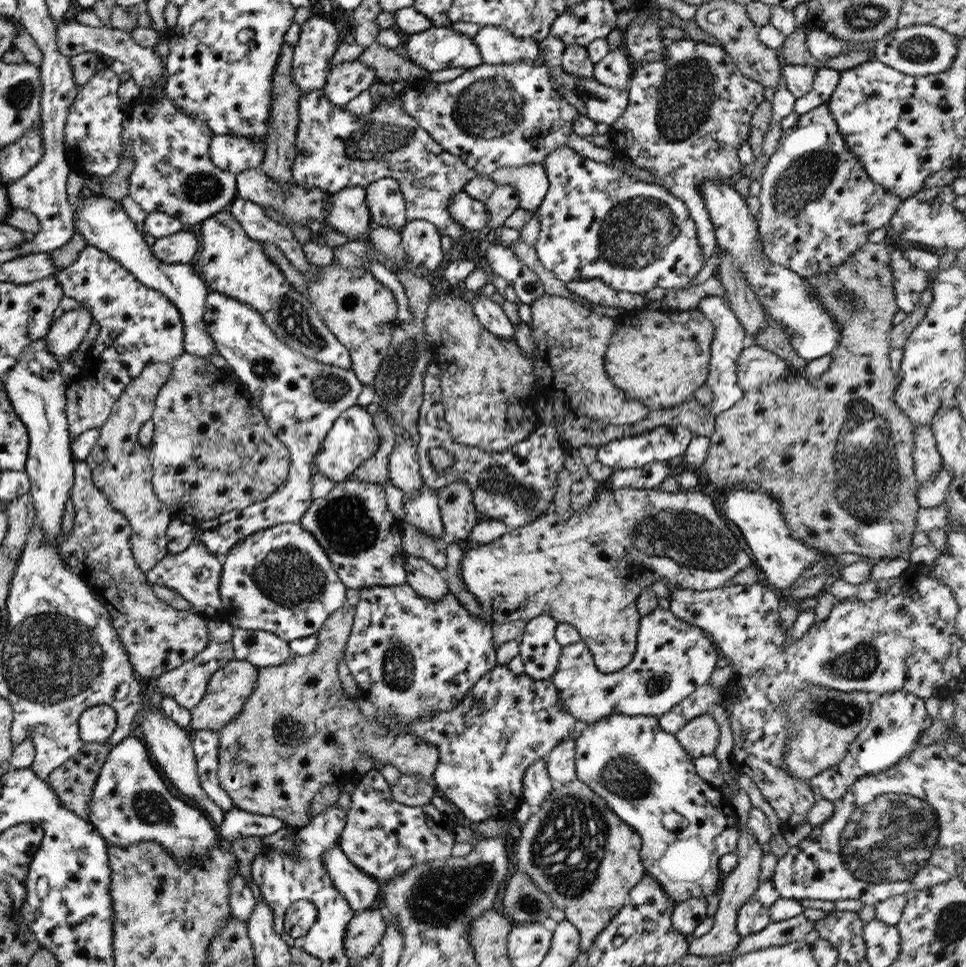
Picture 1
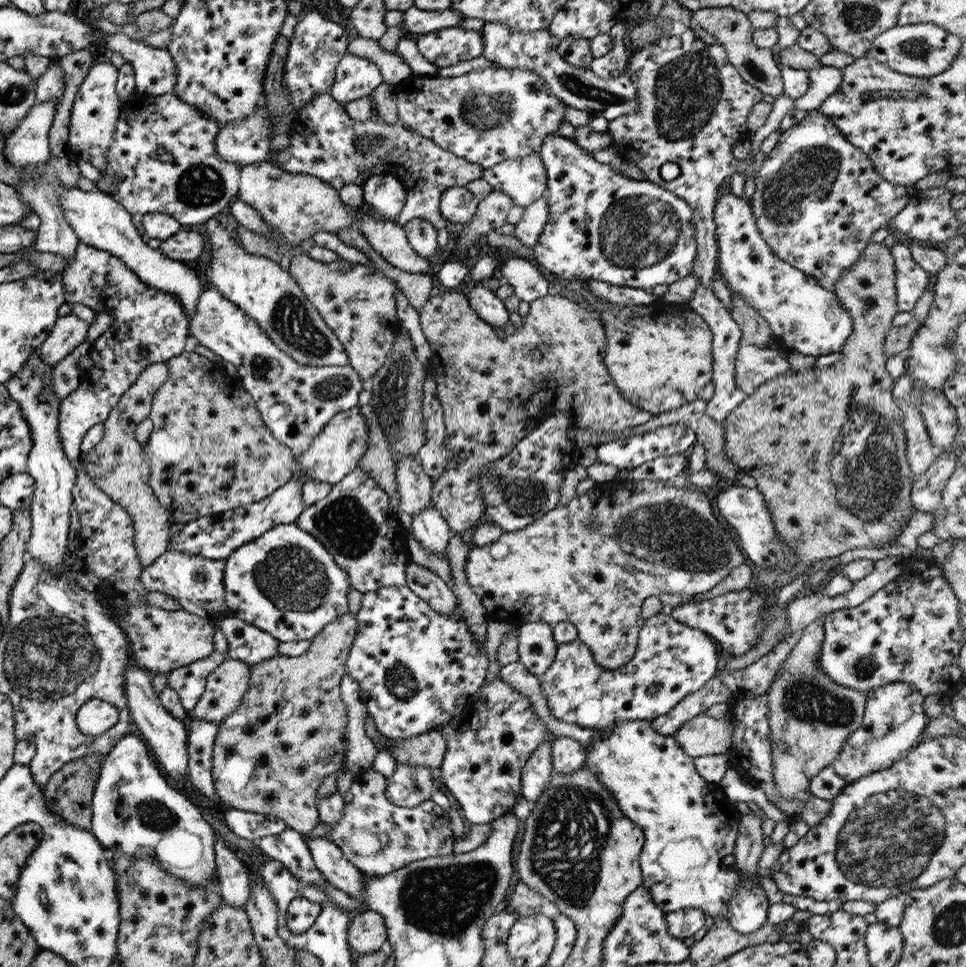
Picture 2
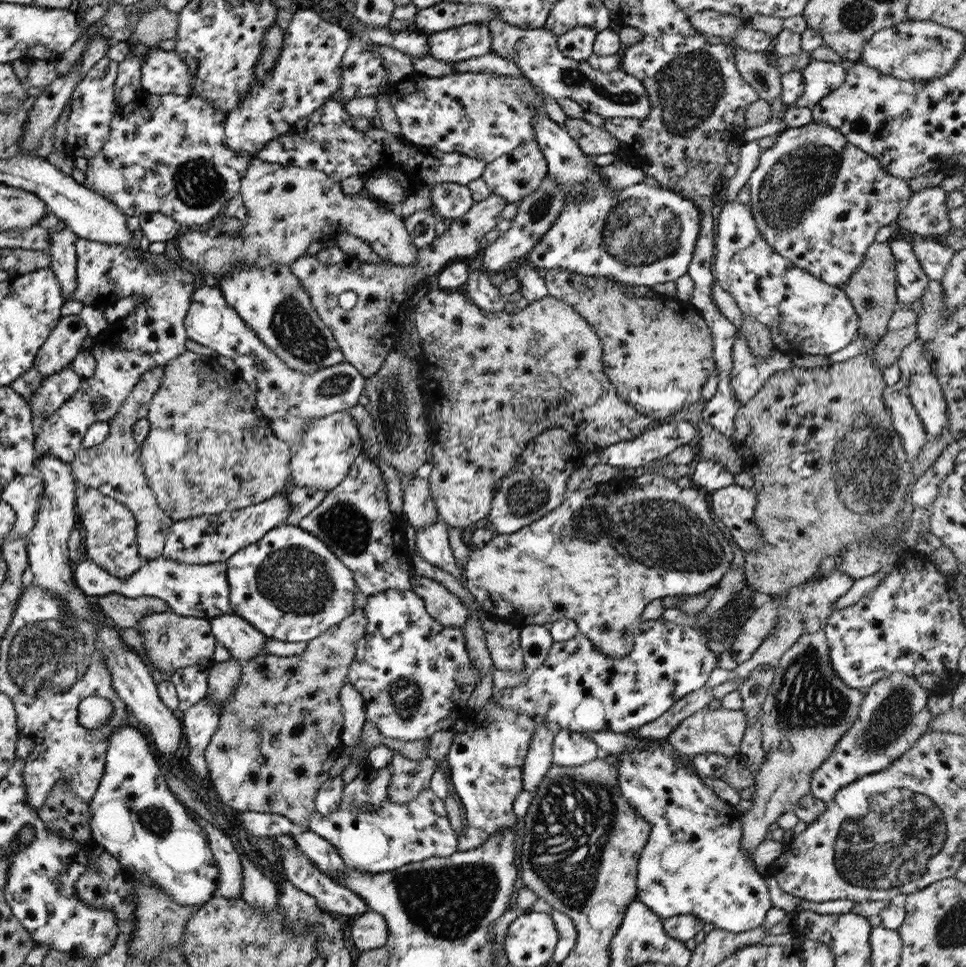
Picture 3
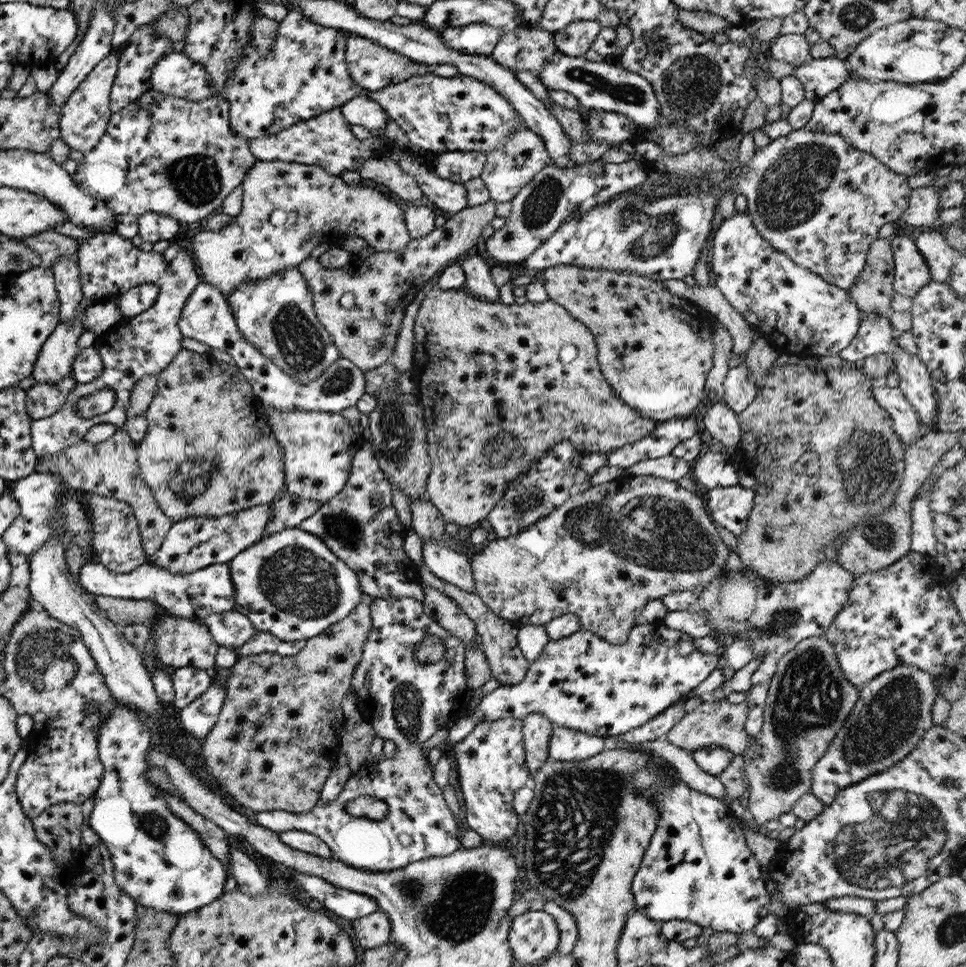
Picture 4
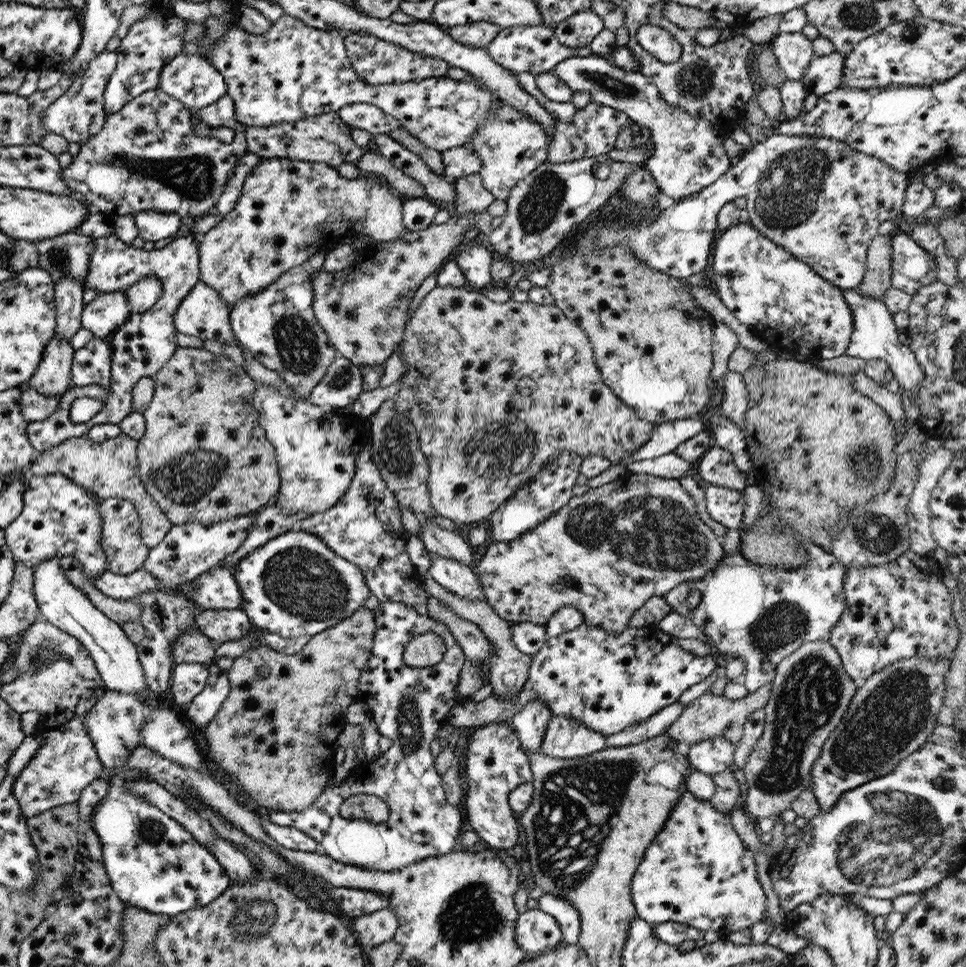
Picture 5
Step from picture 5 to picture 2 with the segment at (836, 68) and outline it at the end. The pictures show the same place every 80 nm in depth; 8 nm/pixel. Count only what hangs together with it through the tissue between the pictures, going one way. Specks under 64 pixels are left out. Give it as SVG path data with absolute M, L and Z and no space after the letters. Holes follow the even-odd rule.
M817 64L817 67L807 70L807 91L805 95L793 101L793 107L799 110L815 110L835 90L840 87L842 74L833 67Z

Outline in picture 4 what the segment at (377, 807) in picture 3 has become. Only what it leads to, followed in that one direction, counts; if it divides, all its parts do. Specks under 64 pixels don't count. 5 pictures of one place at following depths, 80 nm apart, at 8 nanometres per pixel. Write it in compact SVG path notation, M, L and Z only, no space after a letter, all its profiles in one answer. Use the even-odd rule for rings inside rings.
M383 597L383 598L374 598L369 607L370 612L370 621L371 621L371 630L369 630L369 636L367 640L363 643L360 659L358 663L354 666L351 678L350 678L350 688L356 695L363 701L366 707L366 717L369 721L374 733L384 740L391 740L396 744L397 751L393 758L384 758L380 760L379 763L366 763L362 768L359 768L359 771L353 772L352 776L345 781L343 788L339 791L339 794L335 797L335 800L331 802L322 802L320 798L316 802L316 805L309 811L304 812L303 814L291 814L290 812L285 811L269 811L269 812L258 812L255 814L253 820L259 826L270 830L271 832L285 832L287 830L295 830L301 832L308 832L309 834L317 836L320 838L332 852L333 858L340 860L343 864L350 866L351 868L364 869L369 872L385 872L392 871L396 868L403 868L407 864L415 862L416 860L431 858L432 856L447 856L455 850L460 848L460 842L457 839L457 825L455 822L455 816L451 814L449 808L445 804L444 798L442 797L442 790L433 783L432 772L433 768L428 764L428 758L425 755L421 754L420 746L429 738L433 736L437 730L441 728L449 728L456 720L459 720L464 714L466 714L467 701L471 696L471 690L466 688L465 680L465 667L464 667L464 649L465 646L463 643L459 642L453 634L447 632L443 628L440 628L434 620L431 620L428 616L425 616L425 613L422 611L422 601L418 601L412 598L397 598L397 597ZM427 636L435 636L441 640L442 645L444 646L443 656L436 660L435 662L428 663L418 663L414 654L416 653L417 644L421 643L421 639ZM357 796L371 796L382 800L387 807L387 814L381 820L364 820L360 818L359 821L356 821L351 815L348 815L345 811L345 805L353 800Z

